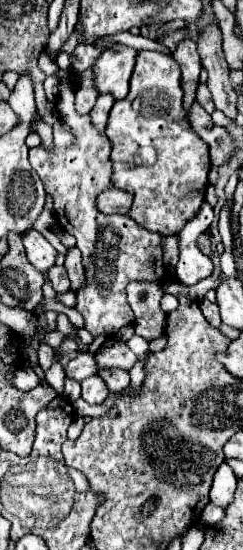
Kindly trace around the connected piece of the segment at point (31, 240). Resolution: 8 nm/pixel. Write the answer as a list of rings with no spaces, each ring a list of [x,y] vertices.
[[[30,229],[22,235],[22,241],[24,241],[24,247],[26,247],[28,261],[38,271],[48,271],[54,265],[58,251],[46,241],[46,237],[42,233],[38,233],[36,229]]]

